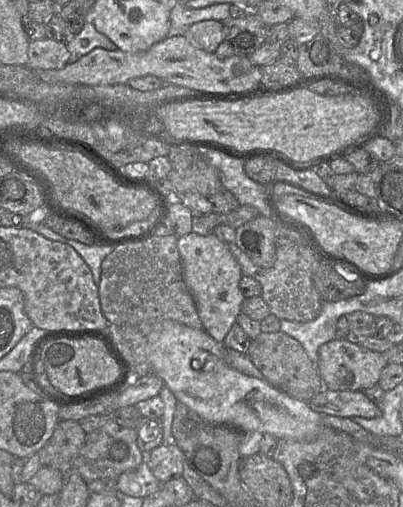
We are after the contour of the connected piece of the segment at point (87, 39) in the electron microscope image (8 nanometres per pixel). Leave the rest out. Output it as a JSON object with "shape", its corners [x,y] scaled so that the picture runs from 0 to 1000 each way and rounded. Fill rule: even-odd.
{"shape":[[[226,37],[211,41],[203,59],[184,69],[179,77],[164,85],[164,91],[174,103],[166,126],[189,122],[233,95],[256,95],[263,99],[295,97],[266,71],[238,59]]]}

